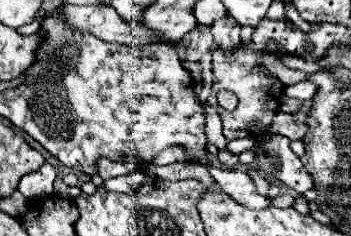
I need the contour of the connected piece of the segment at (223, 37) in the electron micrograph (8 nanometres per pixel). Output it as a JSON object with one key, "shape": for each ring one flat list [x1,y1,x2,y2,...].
{"shape":[[225,16,225,20,215,20,211,24,213,38,223,52,233,52,233,48,241,44,239,30,241,30,241,24,237,24,237,20,233,20,231,16]]}

